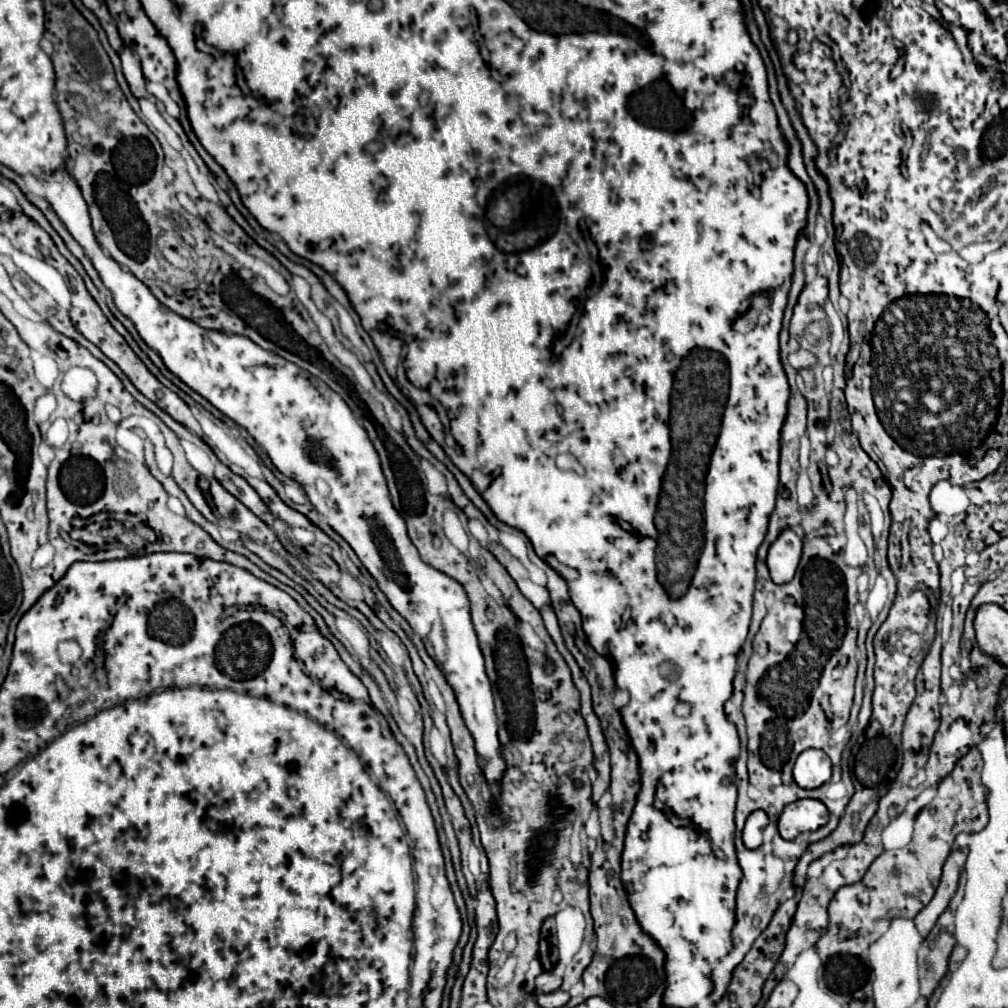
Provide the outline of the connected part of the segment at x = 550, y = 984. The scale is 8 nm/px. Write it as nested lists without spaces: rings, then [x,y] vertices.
[[[542,973],[536,977],[536,993],[552,993],[558,991],[562,985],[562,979],[554,973]]]

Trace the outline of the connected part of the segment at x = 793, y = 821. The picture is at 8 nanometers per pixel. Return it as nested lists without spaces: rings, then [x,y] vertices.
[[[798,799],[784,807],[778,819],[778,831],[784,839],[794,839],[802,831],[816,831],[828,823],[828,809],[816,799]]]

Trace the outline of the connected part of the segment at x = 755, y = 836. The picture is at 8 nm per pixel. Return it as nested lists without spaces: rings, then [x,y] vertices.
[[[754,811],[748,819],[746,819],[746,825],[744,825],[744,831],[742,831],[742,839],[744,839],[744,845],[748,849],[756,849],[762,845],[762,831],[766,829],[768,825],[768,817],[764,811]]]

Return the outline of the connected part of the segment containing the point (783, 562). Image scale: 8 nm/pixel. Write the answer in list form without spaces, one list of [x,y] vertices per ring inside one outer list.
[[[792,529],[782,531],[780,539],[772,543],[766,559],[772,581],[778,585],[788,583],[796,573],[800,555],[802,555],[802,539]]]

